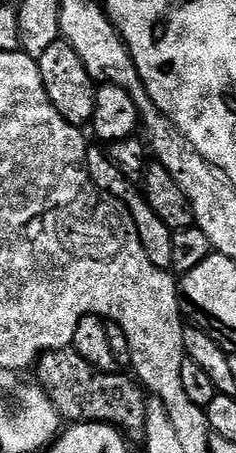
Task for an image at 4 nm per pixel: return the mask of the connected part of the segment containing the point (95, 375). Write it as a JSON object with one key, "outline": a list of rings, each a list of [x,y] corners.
{"outline":[[[73,347],[68,349],[54,350],[52,353],[43,354],[41,358],[38,359],[34,372],[37,372],[38,378],[36,378],[39,386],[46,392],[49,399],[52,400],[52,404],[56,405],[56,410],[59,415],[69,423],[77,424],[80,422],[106,422],[109,426],[114,426],[117,430],[122,431],[123,434],[127,436],[133,436],[133,434],[141,435],[146,428],[146,403],[148,401],[148,394],[145,389],[133,377],[125,378],[124,375],[118,374],[119,372],[111,372],[108,370],[98,370],[92,364],[88,364],[88,360],[84,360],[84,356],[80,356],[76,353]]]}

